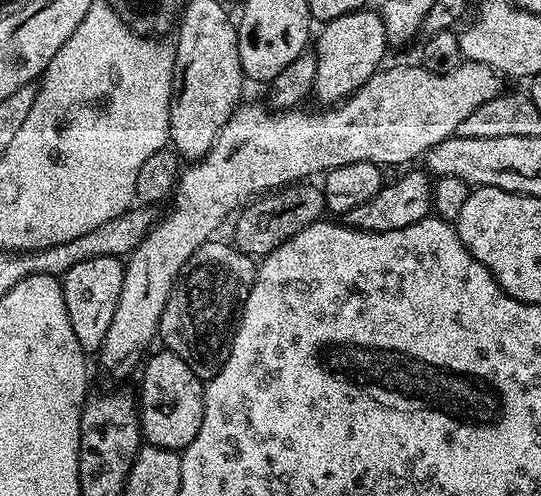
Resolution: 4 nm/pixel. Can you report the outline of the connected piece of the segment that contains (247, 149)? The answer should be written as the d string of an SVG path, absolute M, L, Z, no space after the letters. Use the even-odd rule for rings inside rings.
M460 62L453 70L449 70L449 74L437 74L421 66L386 68L373 73L342 104L319 110L323 112L275 111L267 106L262 108L259 104L247 103L235 109L229 122L225 122L225 126L217 134L211 149L182 169L177 181L177 191L169 200L171 212L164 216L162 213L147 237L126 257L121 298L117 298L117 310L113 310L113 320L109 322L109 330L105 330L103 344L97 353L97 359L109 371L115 372L122 364L129 363L151 339L156 339L159 319L180 270L202 244L218 233L215 231L227 215L230 217L238 213L252 198L262 197L289 184L315 178L315 175L318 177L326 174L337 166L349 166L353 162L373 162L388 166L387 164L407 164L418 156L420 159L430 148L437 146L437 142L456 135L461 122L465 122L465 118L469 118L469 114L473 114L477 106L485 106L485 102L501 94L499 73L484 64Z

